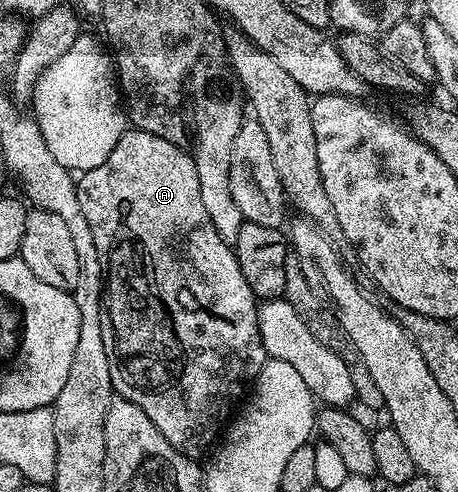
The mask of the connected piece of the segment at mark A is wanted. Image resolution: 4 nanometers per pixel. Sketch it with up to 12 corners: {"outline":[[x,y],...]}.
{"outline":[[178,142],[75,191],[112,391],[188,458],[269,359]]}

